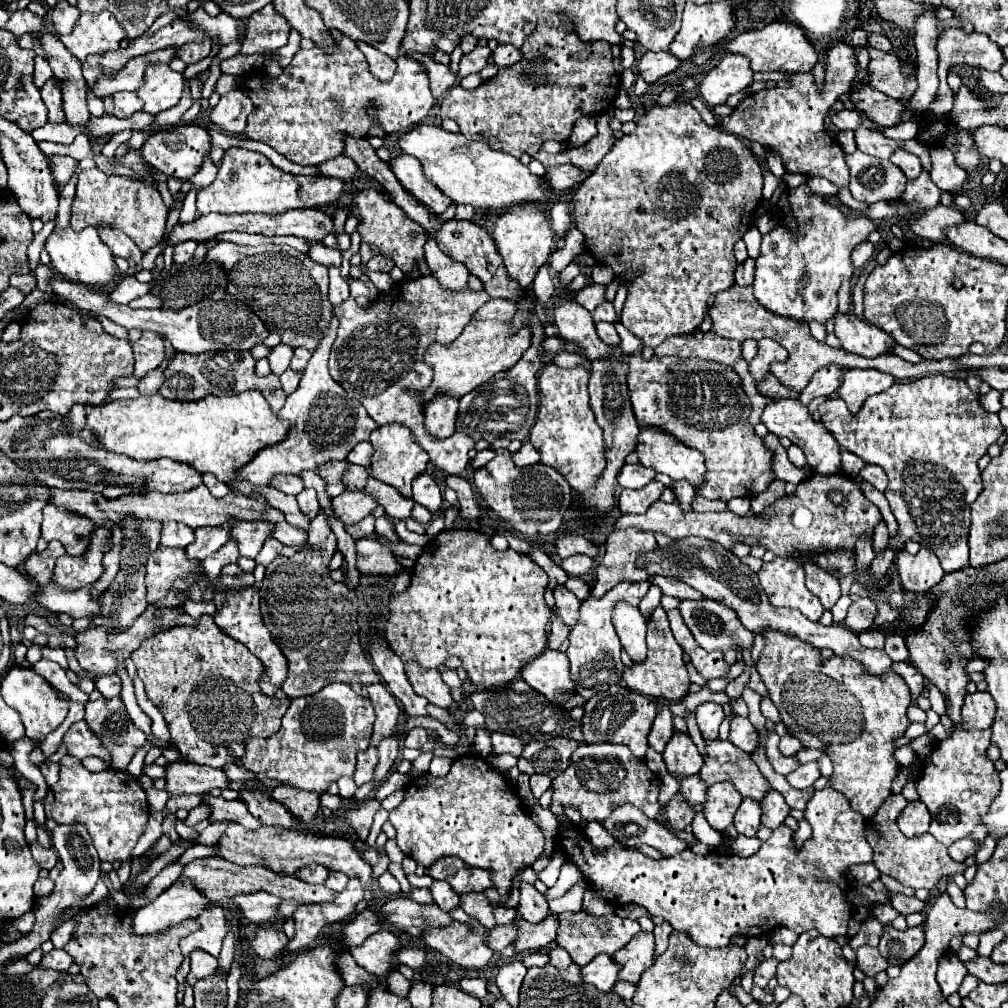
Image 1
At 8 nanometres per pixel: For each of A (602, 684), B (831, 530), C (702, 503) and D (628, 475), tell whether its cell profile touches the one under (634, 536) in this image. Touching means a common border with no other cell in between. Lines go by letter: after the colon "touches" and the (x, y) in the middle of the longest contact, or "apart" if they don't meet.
A: touches (615, 586)
B: touches (634, 527)
C: apart
D: apart

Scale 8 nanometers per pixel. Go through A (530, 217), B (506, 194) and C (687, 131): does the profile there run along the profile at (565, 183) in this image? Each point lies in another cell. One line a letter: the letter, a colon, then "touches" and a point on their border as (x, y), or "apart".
A: apart
B: touches (547, 183)
C: touches (581, 182)

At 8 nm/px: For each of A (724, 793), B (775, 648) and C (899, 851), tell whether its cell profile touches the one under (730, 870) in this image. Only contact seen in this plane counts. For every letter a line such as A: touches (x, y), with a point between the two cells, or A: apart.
A: apart
B: touches (847, 801)
C: touches (867, 840)

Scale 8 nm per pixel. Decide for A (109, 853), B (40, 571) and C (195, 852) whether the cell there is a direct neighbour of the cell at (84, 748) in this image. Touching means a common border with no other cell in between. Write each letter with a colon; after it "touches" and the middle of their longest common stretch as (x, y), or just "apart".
A: touches (75, 757)
B: apart
C: apart

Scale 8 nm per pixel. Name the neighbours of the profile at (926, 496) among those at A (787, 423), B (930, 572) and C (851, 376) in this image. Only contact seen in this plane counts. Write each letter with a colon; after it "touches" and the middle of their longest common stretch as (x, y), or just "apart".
A: touches (831, 434)
B: touches (937, 558)
C: touches (864, 401)

